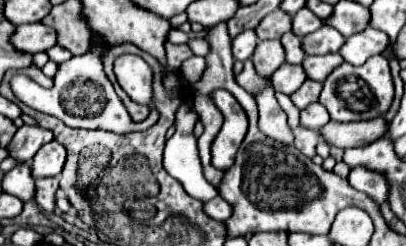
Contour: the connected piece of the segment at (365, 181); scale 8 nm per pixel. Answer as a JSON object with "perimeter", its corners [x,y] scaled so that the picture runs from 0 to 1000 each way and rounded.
{"perimeter":[[[874,675],[860,707],[860,748],[889,780],[904,780],[914,805],[924,805],[929,829],[943,829],[943,813],[953,813],[953,724],[938,699],[919,699],[899,675]]]}

